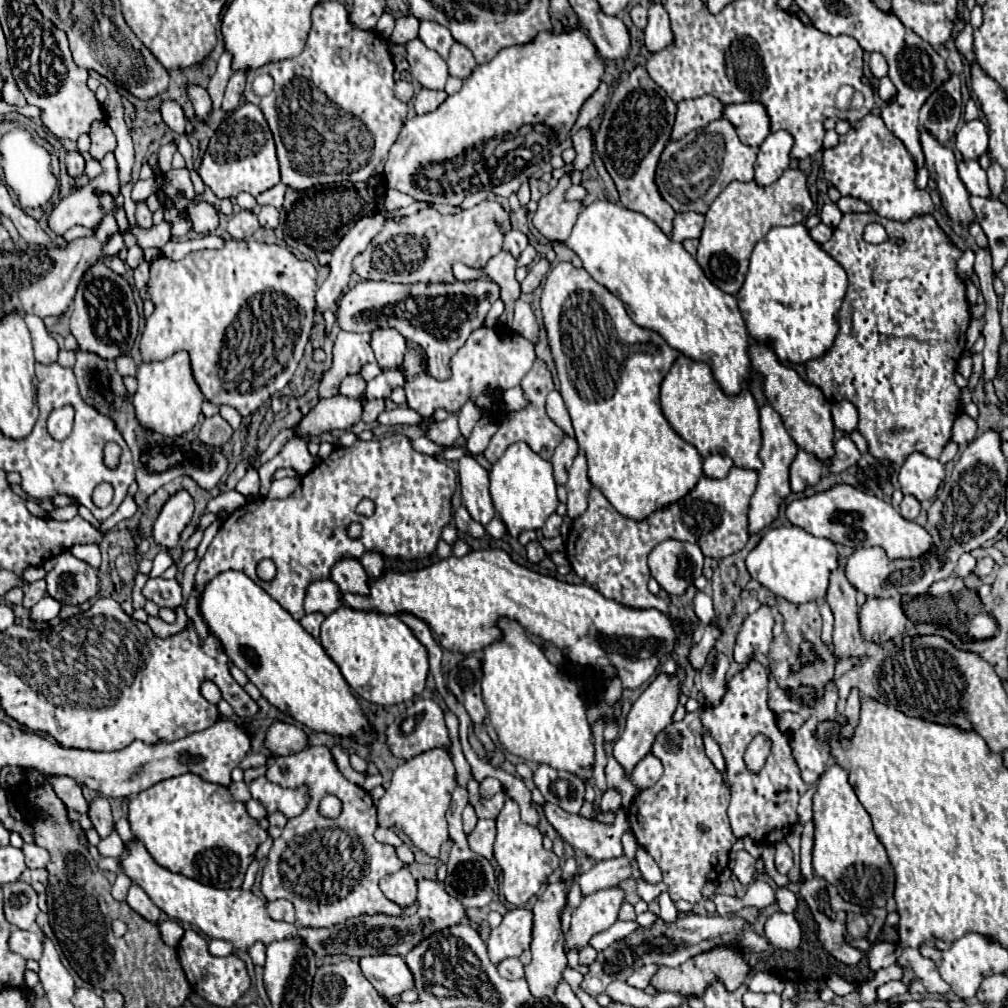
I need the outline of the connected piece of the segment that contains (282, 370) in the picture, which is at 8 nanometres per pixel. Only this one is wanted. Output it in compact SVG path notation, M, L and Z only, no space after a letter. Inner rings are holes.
M229 239L223 249L201 249L185 255L179 261L171 261L163 255L151 261L147 293L155 305L155 311L145 321L145 329L141 333L139 351L145 363L163 361L177 351L187 351L191 359L191 371L195 383L199 385L203 397L215 405L231 405L243 417L251 415L261 403L265 403L273 393L281 391L293 377L303 349L309 341L309 331L313 327L313 309L315 309L315 267L311 261L299 261L289 249L279 245L267 245L257 241L233 241ZM255 295L283 295L287 299L287 307L295 311L295 335L291 339L283 339L287 343L287 355L275 355L279 363L271 367L271 371L251 371L251 375L243 375L243 355L219 355L219 347L223 347L223 335L227 335L227 327L235 323L235 315L239 315L239 307L247 303L247 299L255 299Z

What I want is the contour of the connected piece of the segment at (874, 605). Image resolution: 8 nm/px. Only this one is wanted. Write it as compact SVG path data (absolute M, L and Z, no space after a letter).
M867 599L861 605L859 627L869 643L885 643L905 631L907 617L893 599Z

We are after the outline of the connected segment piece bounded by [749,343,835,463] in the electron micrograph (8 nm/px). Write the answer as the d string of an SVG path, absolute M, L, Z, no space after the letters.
M755 343L755 345L751 345L749 355L751 355L753 369L757 373L761 373L765 379L765 383L763 383L765 395L767 395L771 407L781 415L783 425L789 431L789 435L795 439L795 443L803 451L815 455L819 461L823 461L823 463L831 461L835 455L835 449L833 449L835 427L833 427L833 419L831 419L831 403L823 397L823 393L815 385L805 383L791 367L781 365L781 361L775 357L775 353L769 347Z

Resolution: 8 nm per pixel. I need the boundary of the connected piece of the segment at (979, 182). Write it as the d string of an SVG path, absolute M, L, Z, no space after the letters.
M959 161L959 177L969 189L971 195L983 195L989 197L991 193L987 191L987 173L981 169L977 161Z

